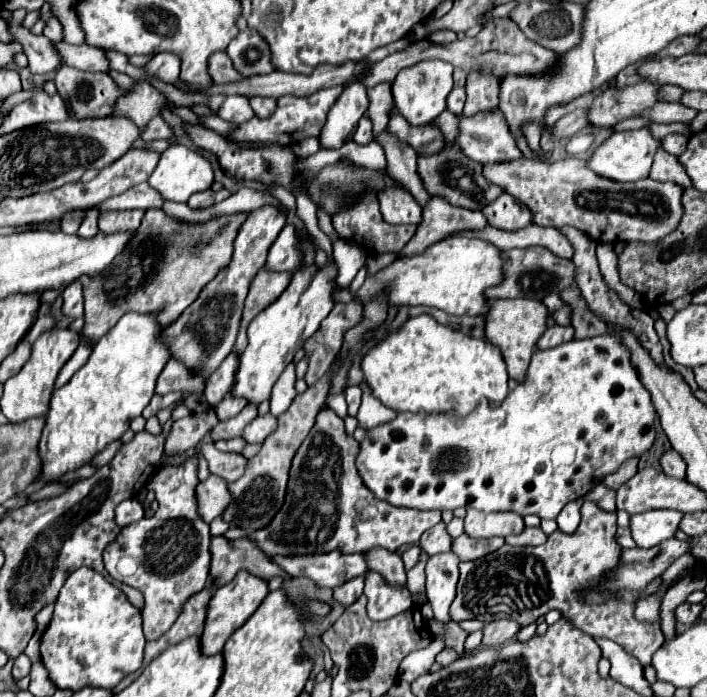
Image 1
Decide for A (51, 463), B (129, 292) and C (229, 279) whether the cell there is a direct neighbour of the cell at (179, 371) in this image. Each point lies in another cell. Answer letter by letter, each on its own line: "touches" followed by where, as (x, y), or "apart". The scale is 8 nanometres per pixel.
A: touches (159, 374)
B: apart
C: touches (188, 369)

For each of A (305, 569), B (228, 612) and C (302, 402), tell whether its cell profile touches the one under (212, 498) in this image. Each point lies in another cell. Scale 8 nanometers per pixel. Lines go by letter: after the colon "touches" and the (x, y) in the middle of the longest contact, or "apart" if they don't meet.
A: apart
B: apart
C: touches (229, 500)

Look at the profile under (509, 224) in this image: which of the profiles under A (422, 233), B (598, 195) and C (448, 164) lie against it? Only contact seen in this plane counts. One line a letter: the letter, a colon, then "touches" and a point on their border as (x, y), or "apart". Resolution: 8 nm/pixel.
A: touches (485, 217)
B: touches (523, 203)
C: touches (493, 200)

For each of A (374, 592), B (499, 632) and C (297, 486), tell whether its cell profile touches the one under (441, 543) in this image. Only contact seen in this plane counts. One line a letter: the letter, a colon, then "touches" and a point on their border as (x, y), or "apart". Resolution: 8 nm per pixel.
A: apart
B: apart
C: touches (427, 530)

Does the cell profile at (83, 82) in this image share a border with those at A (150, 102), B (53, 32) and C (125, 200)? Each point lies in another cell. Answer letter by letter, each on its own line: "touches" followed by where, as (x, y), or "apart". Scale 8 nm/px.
A: touches (115, 103)
B: apart
C: apart

